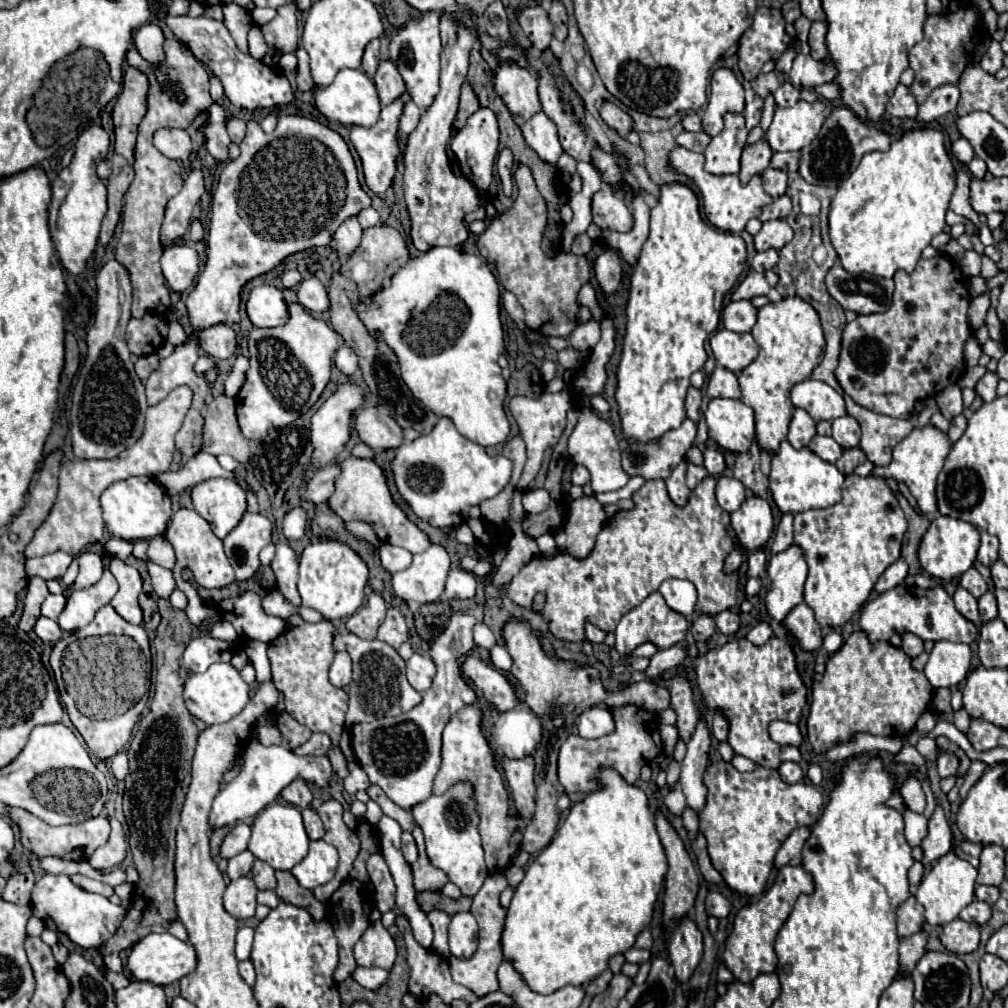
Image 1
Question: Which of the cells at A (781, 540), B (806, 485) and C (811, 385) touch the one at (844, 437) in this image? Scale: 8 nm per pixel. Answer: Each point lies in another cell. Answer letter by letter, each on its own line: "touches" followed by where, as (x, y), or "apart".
A: apart
B: apart
C: touches (839, 417)

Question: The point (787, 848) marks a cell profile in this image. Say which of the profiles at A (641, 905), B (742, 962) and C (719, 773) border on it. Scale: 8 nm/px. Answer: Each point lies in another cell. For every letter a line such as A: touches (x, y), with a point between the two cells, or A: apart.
A: apart
B: touches (789, 864)
C: touches (785, 839)

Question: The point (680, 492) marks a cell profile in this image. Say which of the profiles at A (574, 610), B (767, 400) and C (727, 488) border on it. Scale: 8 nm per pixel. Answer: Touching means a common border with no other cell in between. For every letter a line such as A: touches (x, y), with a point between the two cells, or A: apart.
A: touches (672, 499)
B: apart
C: apart

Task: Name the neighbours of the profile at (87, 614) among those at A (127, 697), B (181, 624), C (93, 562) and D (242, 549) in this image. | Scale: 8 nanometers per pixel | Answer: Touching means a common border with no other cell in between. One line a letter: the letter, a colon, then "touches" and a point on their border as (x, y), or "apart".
A: touches (87, 623)
B: apart
C: touches (91, 585)
D: apart

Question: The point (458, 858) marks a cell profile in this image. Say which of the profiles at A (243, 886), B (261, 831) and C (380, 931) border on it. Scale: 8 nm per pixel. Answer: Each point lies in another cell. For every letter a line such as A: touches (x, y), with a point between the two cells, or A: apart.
A: apart
B: apart
C: apart

